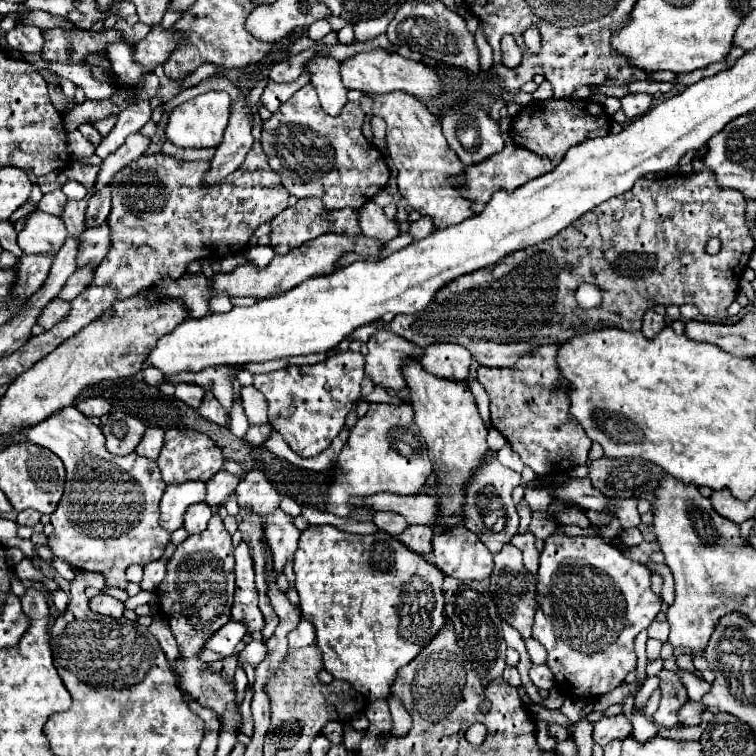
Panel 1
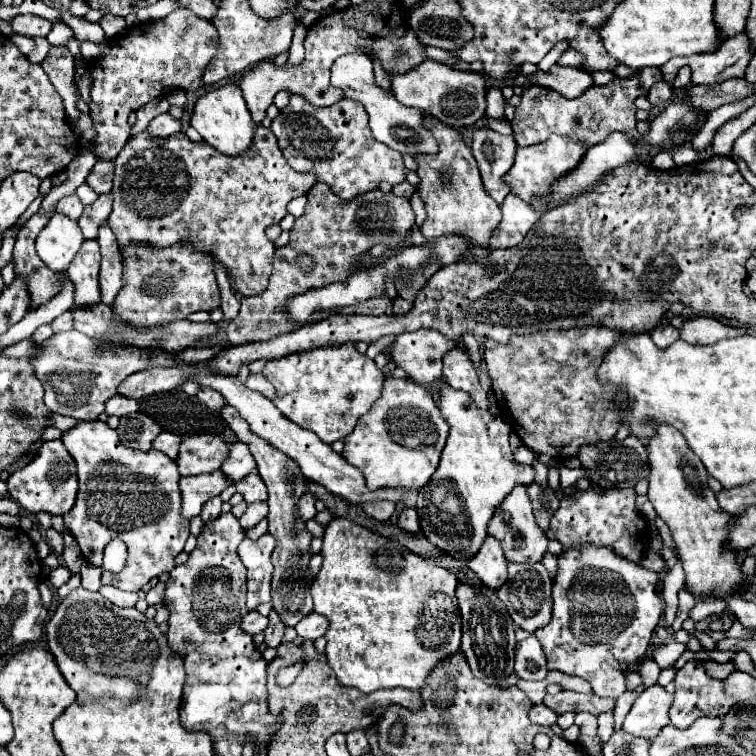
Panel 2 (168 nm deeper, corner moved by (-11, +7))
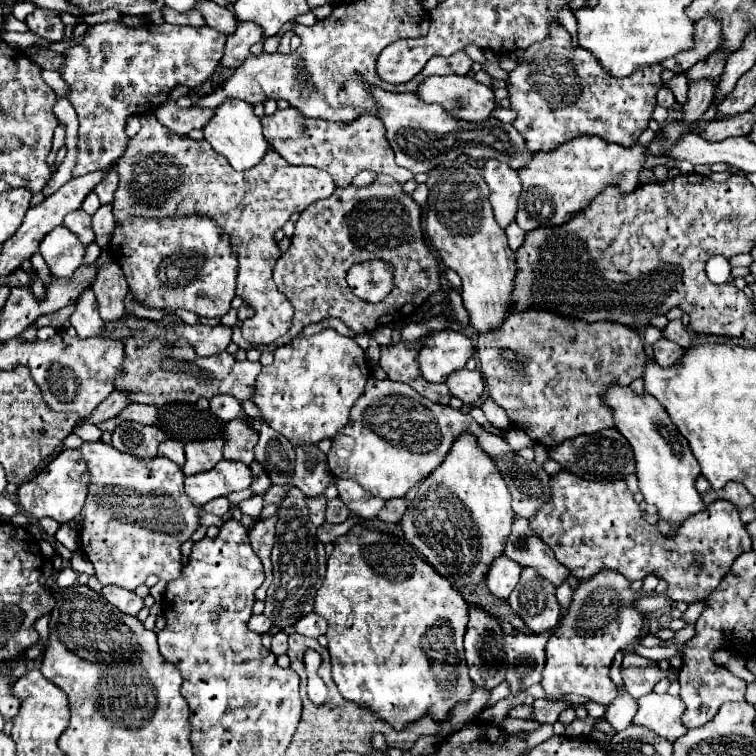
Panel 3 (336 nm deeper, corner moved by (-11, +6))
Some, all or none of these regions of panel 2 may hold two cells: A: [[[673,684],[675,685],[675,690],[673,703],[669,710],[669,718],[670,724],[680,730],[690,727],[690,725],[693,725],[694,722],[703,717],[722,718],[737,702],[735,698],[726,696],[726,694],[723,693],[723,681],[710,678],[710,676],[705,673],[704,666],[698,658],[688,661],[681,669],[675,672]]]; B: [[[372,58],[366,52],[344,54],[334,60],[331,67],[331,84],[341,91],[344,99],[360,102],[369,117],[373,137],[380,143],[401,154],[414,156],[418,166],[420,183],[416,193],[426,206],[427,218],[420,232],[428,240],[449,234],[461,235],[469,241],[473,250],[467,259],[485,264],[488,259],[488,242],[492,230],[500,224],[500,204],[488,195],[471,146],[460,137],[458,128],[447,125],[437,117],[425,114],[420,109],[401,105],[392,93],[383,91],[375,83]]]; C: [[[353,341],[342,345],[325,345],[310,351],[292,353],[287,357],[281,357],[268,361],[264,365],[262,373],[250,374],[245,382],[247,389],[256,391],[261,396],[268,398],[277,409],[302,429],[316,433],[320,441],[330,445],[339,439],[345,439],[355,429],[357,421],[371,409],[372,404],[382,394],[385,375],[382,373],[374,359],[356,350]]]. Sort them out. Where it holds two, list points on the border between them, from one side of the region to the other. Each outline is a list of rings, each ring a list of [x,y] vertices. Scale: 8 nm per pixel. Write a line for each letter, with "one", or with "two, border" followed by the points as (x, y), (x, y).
A: one
B: two, border (424, 113), (422, 123), (435, 138), (437, 151), (433, 153), (423, 152), (414, 156)
C: two, border (262, 373), (275, 391), (275, 396), (272, 400)

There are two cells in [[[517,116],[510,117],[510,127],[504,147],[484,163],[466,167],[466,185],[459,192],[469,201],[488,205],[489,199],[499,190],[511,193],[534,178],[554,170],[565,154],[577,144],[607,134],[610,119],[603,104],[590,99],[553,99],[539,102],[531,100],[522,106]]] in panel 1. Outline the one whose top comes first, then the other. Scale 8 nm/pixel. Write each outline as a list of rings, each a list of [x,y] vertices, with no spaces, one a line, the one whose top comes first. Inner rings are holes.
[[[553,99],[539,102],[531,100],[527,106],[522,106],[517,116],[510,117],[510,127],[507,138],[520,148],[535,152],[546,157],[554,166],[560,164],[565,154],[577,144],[590,138],[603,137],[607,134],[610,119],[603,104],[590,99]]]
[[[505,138],[504,147],[498,154],[493,154],[484,163],[466,167],[466,185],[459,187],[459,192],[469,201],[482,202],[488,205],[489,199],[499,190],[511,193],[534,178],[539,178],[554,170],[553,163],[546,157],[538,156],[526,148],[517,147],[510,138]]]

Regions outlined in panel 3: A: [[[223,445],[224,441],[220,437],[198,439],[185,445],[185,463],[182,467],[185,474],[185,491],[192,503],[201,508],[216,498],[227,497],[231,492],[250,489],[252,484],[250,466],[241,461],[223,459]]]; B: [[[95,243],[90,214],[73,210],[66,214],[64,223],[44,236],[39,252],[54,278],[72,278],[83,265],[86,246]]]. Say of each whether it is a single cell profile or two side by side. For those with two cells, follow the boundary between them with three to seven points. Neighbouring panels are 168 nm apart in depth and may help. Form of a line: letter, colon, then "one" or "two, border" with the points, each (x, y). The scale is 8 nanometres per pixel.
A: two, border (223, 459), (210, 469), (185, 476)
B: two, border (62, 225), (65, 225), (85, 246)

